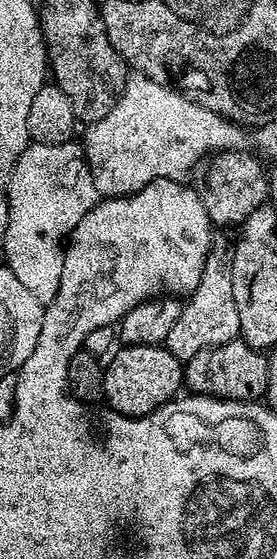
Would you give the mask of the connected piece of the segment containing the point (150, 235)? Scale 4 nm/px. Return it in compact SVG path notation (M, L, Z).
M156 178L148 183L142 190L136 191L130 196L113 196L103 198L96 203L94 209L82 217L70 234L64 251L62 278L59 281L59 289L56 294L56 300L64 303L64 307L72 307L72 335L80 335L80 340L87 344L90 336L108 329L108 326L119 324L120 319L134 308L135 305L143 303L145 300L155 298L164 292L174 295L189 294L198 285L201 280L201 273L204 271L205 259L208 256L209 249L212 246L214 238L214 225L209 221L209 215L201 203L196 191L191 186L182 185L183 182L168 178Z

